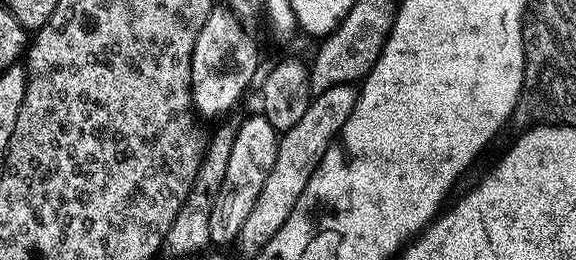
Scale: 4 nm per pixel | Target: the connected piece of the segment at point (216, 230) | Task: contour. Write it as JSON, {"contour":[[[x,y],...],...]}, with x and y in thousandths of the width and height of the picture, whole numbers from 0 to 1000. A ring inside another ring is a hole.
{"contour":[[[443,438],[432,462],[417,462],[406,577],[399,592],[399,627],[392,635],[392,685],[385,685],[385,723],[378,731],[378,762],[372,762],[365,808],[365,915],[368,938],[396,938],[415,927],[420,865],[441,808],[441,777],[455,746],[455,715],[462,704],[462,669],[469,669],[469,638],[476,638],[483,512],[476,485],[455,438]]]}

